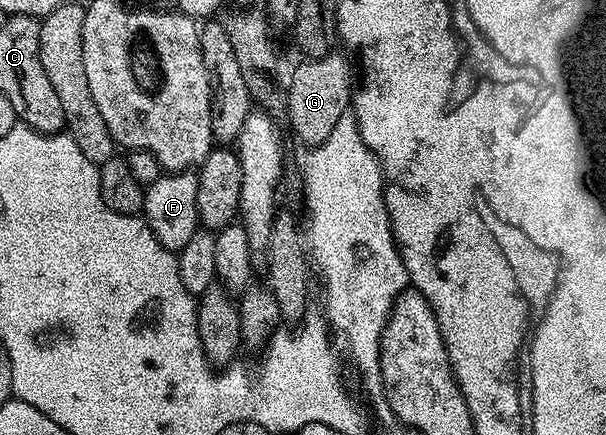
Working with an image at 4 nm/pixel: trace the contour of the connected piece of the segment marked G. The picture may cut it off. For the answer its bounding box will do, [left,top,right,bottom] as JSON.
[284,51,352,147]

